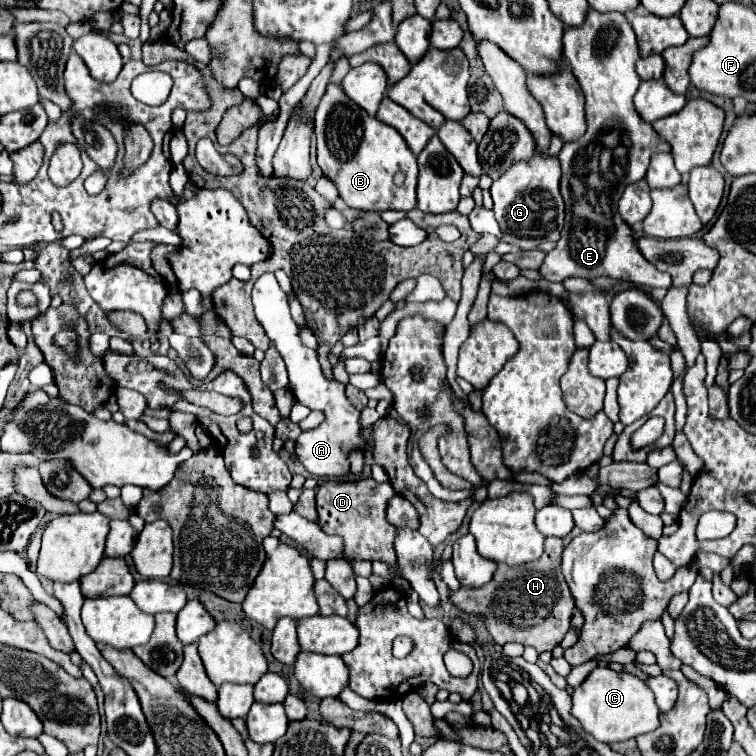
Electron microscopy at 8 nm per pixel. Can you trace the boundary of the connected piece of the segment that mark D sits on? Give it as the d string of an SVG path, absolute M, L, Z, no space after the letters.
M361 478L353 482L327 480L317 488L317 514L321 518L321 530L331 536L343 538L345 560L383 560L395 562L393 540L397 538L395 526L387 522L387 504L395 496L393 486L387 482L375 482L373 478Z

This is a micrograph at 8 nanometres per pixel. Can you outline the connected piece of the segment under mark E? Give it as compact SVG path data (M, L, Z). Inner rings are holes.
M589 12L585 22L577 28L565 28L563 32L563 58L571 66L585 98L587 98L587 132L569 142L563 144L559 152L559 162L563 168L561 176L561 196L565 200L565 228L561 230L561 240L557 242L557 248L553 248L539 268L541 276L551 282L563 282L565 278L577 276L585 280L595 280L601 276L613 278L613 280L627 280L635 284L643 284L647 288L669 288L671 276L659 272L653 264L645 260L645 256L637 248L635 232L631 230L625 220L621 220L621 214L617 210L617 202L621 198L621 192L625 190L625 182L637 182L645 178L645 172L649 168L651 156L659 152L669 152L669 144L657 136L657 132L645 124L637 110L633 108L633 96L639 88L639 76L635 72L635 62L639 58L639 48L635 40L635 32L627 18L619 12Z

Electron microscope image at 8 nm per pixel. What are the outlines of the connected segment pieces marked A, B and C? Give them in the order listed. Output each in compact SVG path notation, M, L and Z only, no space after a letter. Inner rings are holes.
M265 272L257 278L257 282L253 286L253 306L255 306L257 320L261 322L267 336L273 340L281 358L287 364L289 384L293 386L297 402L309 406L311 410L321 410L325 414L323 424L319 424L313 430L303 432L297 438L295 454L299 456L305 470L311 472L313 476L337 478L337 476L347 474L349 472L347 452L349 450L361 450L365 446L365 442L361 438L361 428L359 428L359 410L353 408L353 404L347 400L345 386L341 382L331 382L323 376L321 364L317 360L317 352L301 344L301 340L297 336L297 324L293 322L293 318L289 314L287 296L281 290L273 272Z
M329 84L315 114L317 164L339 190L339 198L355 210L413 210L418 181L417 156L409 150L401 134L371 118L345 96L339 84ZM403 172L405 182L395 184L395 174Z
M597 666L585 682L575 688L571 712L581 722L585 732L605 744L623 742L659 726L659 708L645 682L629 672L615 672L603 666Z

